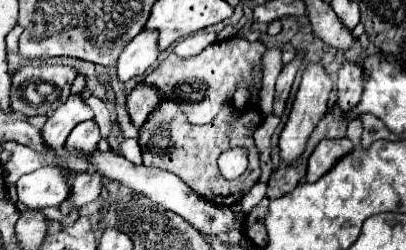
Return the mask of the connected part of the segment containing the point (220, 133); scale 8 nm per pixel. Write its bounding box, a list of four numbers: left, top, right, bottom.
[139,102,261,206]

